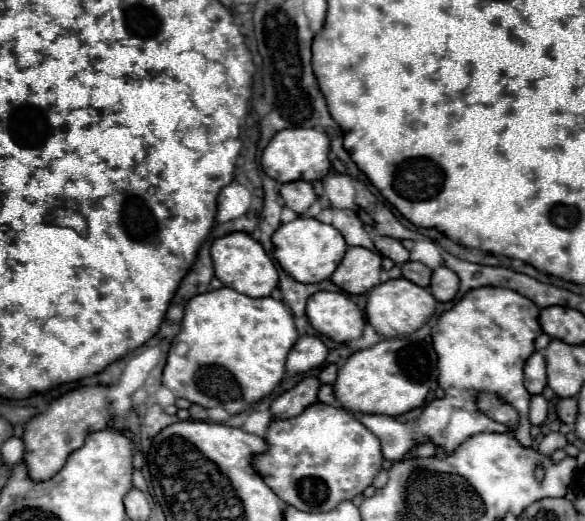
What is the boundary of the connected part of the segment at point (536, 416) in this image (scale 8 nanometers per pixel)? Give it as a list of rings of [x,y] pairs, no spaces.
[[[540,394],[532,396],[532,400],[530,400],[530,424],[540,426],[546,418],[546,412],[548,412],[548,402]]]

